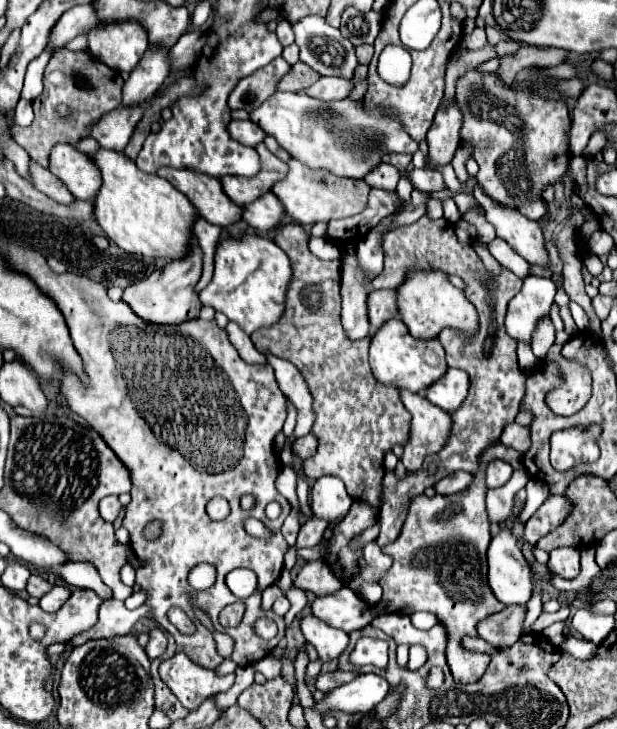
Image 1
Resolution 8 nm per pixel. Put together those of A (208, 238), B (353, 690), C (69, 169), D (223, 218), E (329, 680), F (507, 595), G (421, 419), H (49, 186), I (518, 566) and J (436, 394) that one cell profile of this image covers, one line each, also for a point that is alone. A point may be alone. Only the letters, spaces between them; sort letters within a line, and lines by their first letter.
A
B
C
D
E
F I
G
H
J

